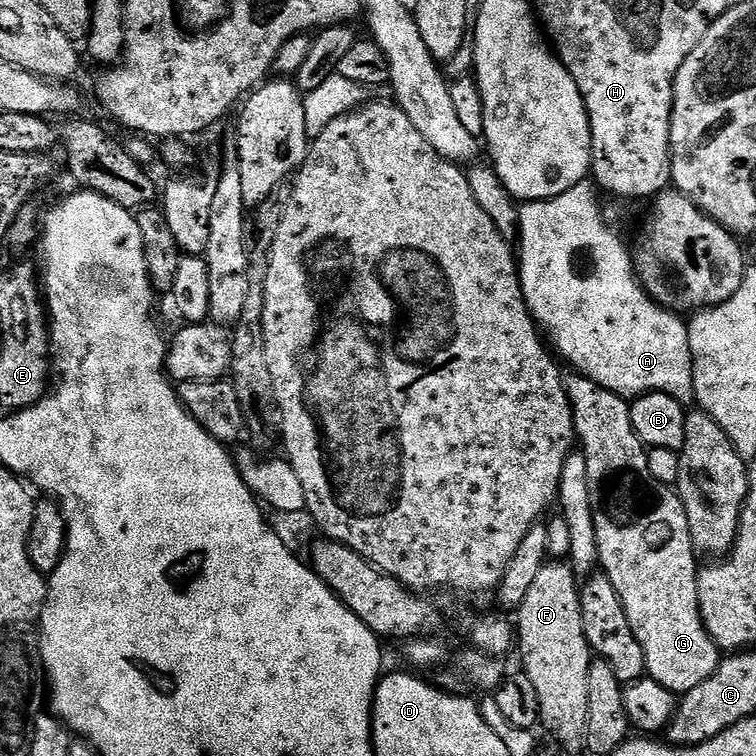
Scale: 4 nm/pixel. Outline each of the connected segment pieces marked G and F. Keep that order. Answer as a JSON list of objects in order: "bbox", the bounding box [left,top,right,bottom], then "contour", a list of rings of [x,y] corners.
[{"bbox":[564,374,722,694],"contour":[[[579,374],[569,375],[565,379],[564,385],[572,403],[578,448],[586,458],[586,482],[590,482],[590,510],[594,514],[594,538],[598,538],[599,567],[610,578],[610,582],[614,582],[614,590],[618,590],[618,598],[622,598],[622,610],[626,610],[626,618],[630,618],[630,630],[634,630],[634,638],[638,638],[638,643],[642,646],[642,654],[646,654],[647,675],[654,682],[666,686],[666,690],[670,690],[674,694],[683,694],[694,690],[694,686],[706,682],[706,678],[710,678],[710,674],[716,672],[722,659],[722,651],[719,645],[712,640],[711,634],[707,632],[699,610],[698,563],[696,564],[698,553],[690,534],[690,522],[686,522],[686,510],[682,506],[680,497],[676,494],[675,487],[658,482],[654,478],[654,474],[650,474],[648,449],[644,447],[638,434],[634,434],[634,426],[630,422],[629,401],[598,386],[598,382]]]},{"bbox":[514,562,594,752],"contour":[[[553,562],[545,563],[542,570],[538,570],[538,578],[534,578],[534,582],[530,585],[530,590],[526,590],[526,598],[522,598],[520,607],[514,616],[514,632],[518,637],[518,652],[524,655],[523,675],[530,678],[530,682],[534,686],[534,690],[538,690],[538,702],[540,703],[540,724],[546,731],[552,732],[552,736],[565,748],[568,752],[585,751],[584,739],[586,738],[586,718],[588,717],[588,694],[587,694],[587,679],[586,674],[590,674],[590,666],[594,659],[594,653],[591,646],[586,642],[586,630],[582,630],[582,606],[580,605],[580,584],[578,577],[572,570],[571,563],[563,562],[564,564],[552,564]]]}]

